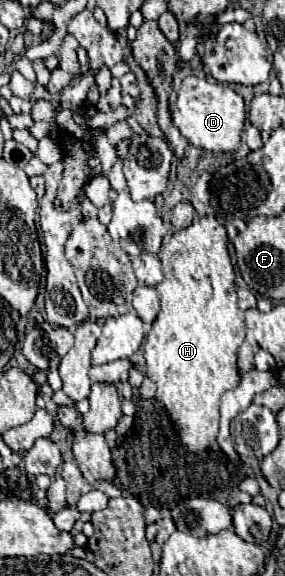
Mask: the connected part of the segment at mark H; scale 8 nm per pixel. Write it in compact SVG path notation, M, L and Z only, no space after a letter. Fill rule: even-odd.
M200 217L190 227L176 231L160 251L164 281L156 287L160 293L160 313L144 339L146 377L150 377L158 391L156 399L170 413L178 429L178 441L188 451L204 451L216 445L220 397L240 385L240 371L236 367L238 349L244 343L244 311L236 305L234 267L228 255L228 235L216 217Z

